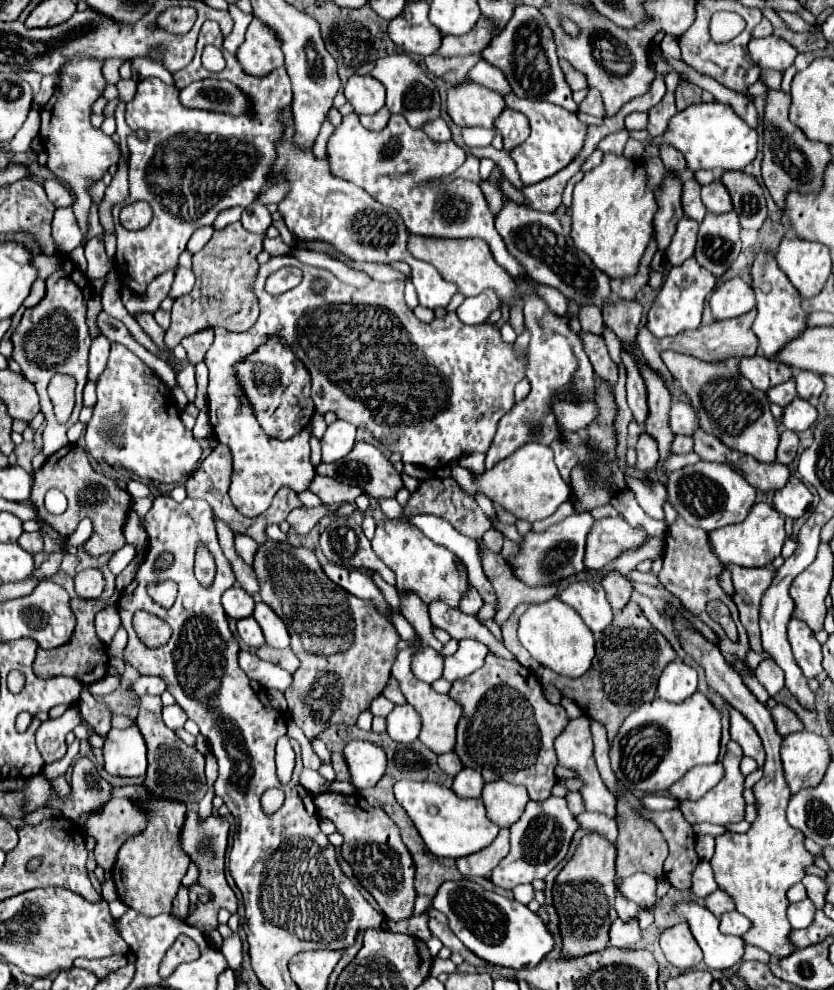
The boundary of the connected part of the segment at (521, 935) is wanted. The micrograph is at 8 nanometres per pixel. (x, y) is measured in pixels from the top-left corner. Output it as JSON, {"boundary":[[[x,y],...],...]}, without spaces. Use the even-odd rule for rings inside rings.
{"boundary":[[[470,879],[446,881],[444,885],[440,885],[432,907],[448,917],[448,927],[452,929],[452,933],[474,955],[492,965],[512,969],[534,967],[544,959],[548,951],[552,951],[552,935],[536,913],[532,913],[526,905],[518,901],[510,901],[498,893],[482,889]]]}

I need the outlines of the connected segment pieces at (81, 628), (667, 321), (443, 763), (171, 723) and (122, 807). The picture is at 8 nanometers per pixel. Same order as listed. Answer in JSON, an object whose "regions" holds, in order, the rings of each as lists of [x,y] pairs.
{"regions":[[[[114,593],[108,601],[100,601],[100,599],[72,599],[70,607],[76,615],[76,631],[72,633],[72,639],[68,641],[68,645],[56,647],[56,649],[38,649],[36,651],[36,661],[34,661],[34,673],[40,679],[50,679],[56,675],[66,675],[66,677],[76,677],[82,683],[94,683],[98,679],[104,677],[106,673],[106,665],[108,665],[108,655],[106,655],[106,645],[96,637],[94,633],[94,615],[104,609],[106,605],[114,605],[120,593]]],[[[688,259],[686,263],[672,267],[670,273],[666,275],[666,281],[662,283],[662,289],[648,311],[648,321],[646,327],[654,337],[672,337],[688,329],[696,329],[702,319],[702,309],[704,309],[704,299],[706,295],[714,289],[716,279],[712,273],[708,273],[704,267],[696,263],[696,259]]],[[[444,753],[444,755],[438,755],[438,767],[448,773],[448,775],[456,775],[460,769],[462,769],[462,763],[458,759],[456,753]]],[[[180,705],[164,707],[164,709],[162,709],[162,715],[164,715],[164,723],[166,723],[166,727],[170,727],[172,731],[182,729],[184,723],[188,721],[188,715],[180,709]]],[[[112,799],[102,811],[92,813],[82,825],[82,833],[96,839],[94,855],[102,869],[112,869],[120,845],[148,825],[148,813],[136,801]]]]}

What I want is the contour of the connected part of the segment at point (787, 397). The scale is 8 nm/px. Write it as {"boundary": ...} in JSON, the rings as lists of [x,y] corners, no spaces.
{"boundary":[[[794,379],[784,381],[784,383],[780,383],[780,385],[772,387],[772,389],[768,389],[766,393],[768,393],[768,397],[770,397],[772,403],[776,403],[776,405],[780,405],[780,407],[786,407],[786,405],[796,397]]]}

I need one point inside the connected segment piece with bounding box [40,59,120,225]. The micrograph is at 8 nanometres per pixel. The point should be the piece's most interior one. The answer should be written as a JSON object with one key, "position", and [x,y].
{"position":[78,154]}

